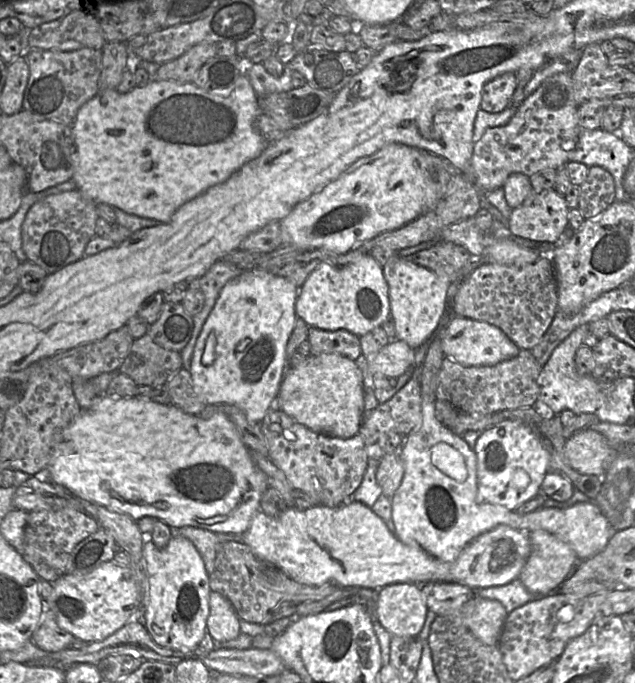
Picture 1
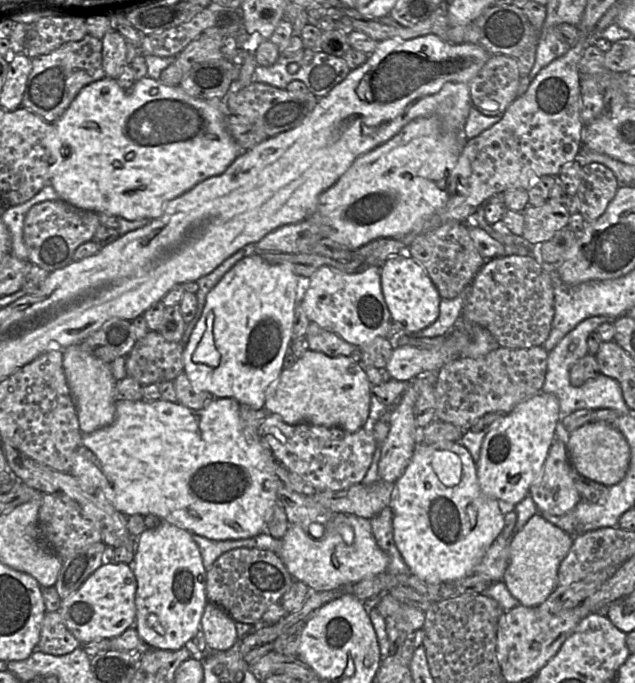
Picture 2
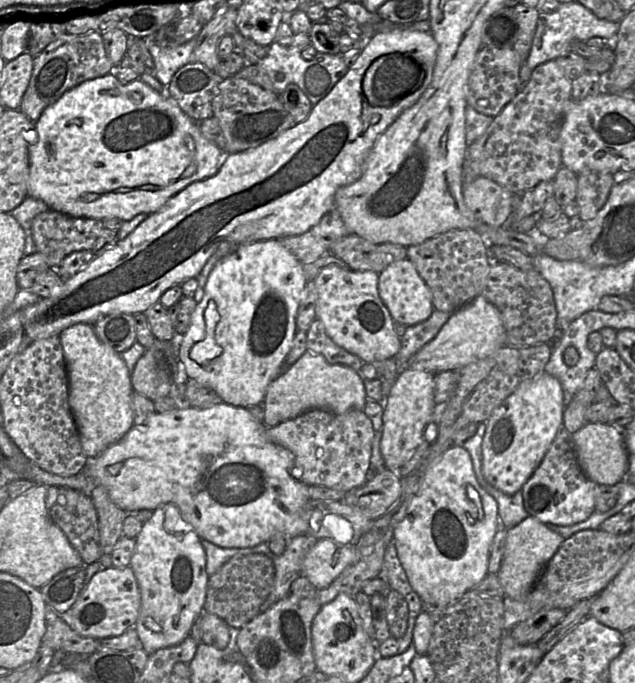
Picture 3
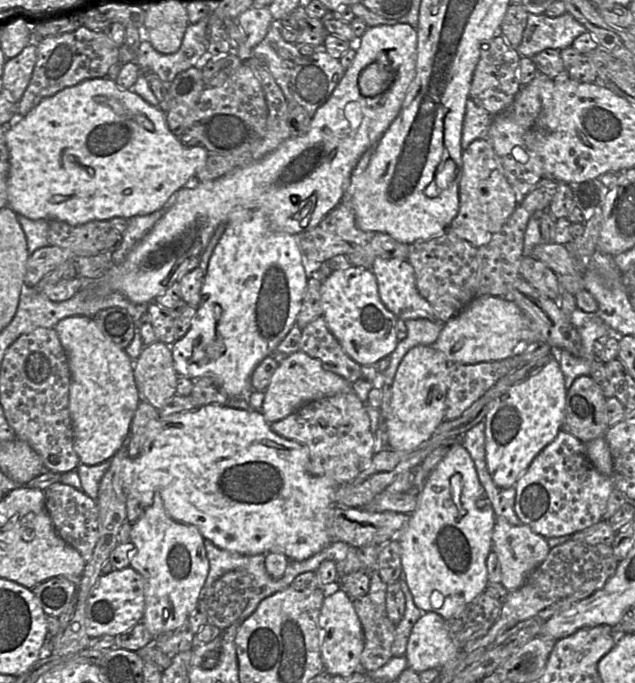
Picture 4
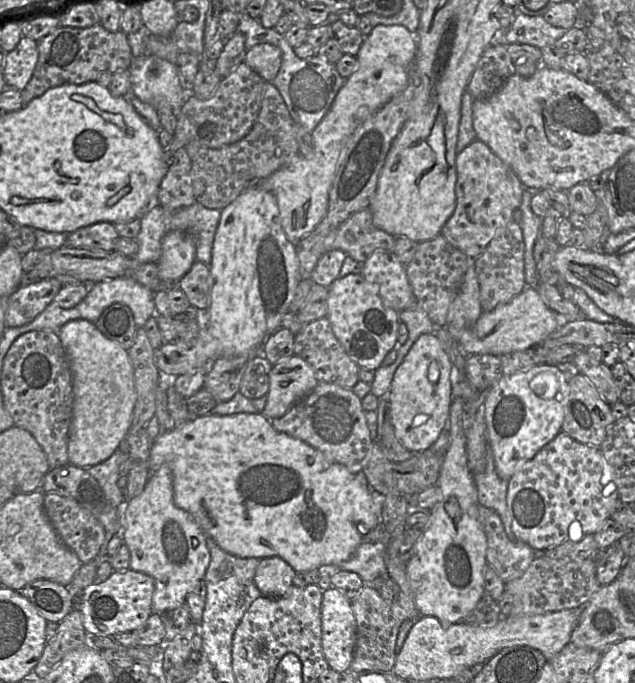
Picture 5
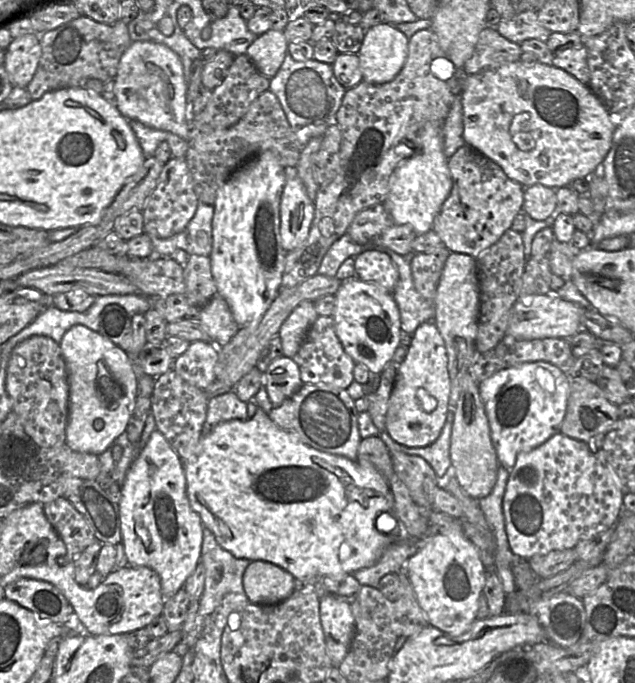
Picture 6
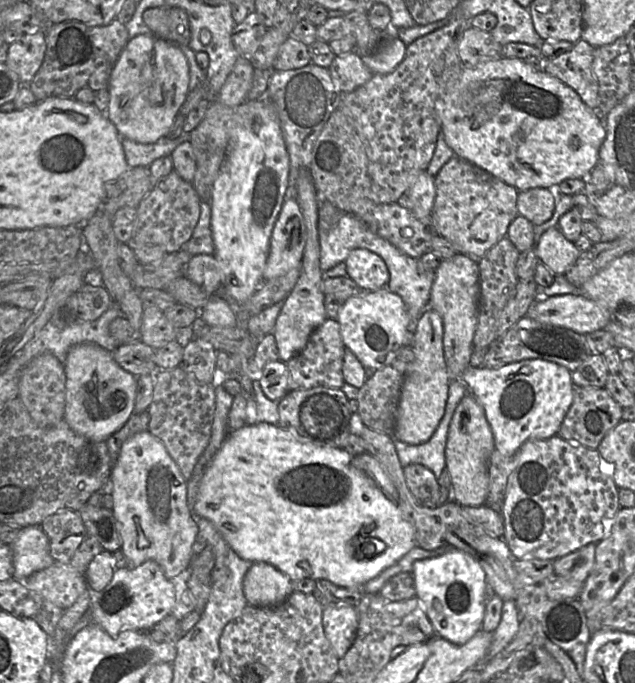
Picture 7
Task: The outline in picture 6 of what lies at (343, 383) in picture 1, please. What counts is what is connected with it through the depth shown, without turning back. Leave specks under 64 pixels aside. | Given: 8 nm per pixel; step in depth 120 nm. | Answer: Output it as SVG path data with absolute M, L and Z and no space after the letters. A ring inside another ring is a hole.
M289 357L275 359L264 372L264 386L274 408L292 396L302 384L299 367Z

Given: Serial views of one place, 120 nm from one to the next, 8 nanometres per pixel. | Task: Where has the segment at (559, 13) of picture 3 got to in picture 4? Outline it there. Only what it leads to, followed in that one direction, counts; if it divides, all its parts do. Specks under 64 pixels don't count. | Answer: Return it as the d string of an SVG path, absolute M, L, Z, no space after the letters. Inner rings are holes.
M568 12L555 18L529 13L522 41L515 50L521 57L532 59L546 49L572 47L574 40L584 32L588 32L587 29Z

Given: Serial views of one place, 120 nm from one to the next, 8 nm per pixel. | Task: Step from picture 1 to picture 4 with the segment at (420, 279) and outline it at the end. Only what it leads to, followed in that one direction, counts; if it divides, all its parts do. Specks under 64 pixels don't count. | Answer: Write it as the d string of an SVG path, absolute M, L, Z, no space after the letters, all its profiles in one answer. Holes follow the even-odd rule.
M379 257L371 270L382 302L397 318L438 321L430 303L418 292L413 266L407 259Z

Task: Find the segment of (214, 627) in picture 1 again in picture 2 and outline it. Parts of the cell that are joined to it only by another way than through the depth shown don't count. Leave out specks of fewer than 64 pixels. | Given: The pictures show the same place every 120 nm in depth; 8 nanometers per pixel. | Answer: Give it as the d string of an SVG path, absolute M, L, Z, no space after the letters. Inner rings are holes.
M207 602L200 622L208 649L227 651L236 639L235 621L219 606Z

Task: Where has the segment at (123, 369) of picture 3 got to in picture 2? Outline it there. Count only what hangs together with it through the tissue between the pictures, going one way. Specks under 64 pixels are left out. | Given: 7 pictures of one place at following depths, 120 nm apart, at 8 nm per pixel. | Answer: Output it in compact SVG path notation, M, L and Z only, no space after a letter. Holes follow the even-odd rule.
M80 344L63 349L63 368L83 435L111 425L116 416L114 390L117 381L110 364L84 351Z

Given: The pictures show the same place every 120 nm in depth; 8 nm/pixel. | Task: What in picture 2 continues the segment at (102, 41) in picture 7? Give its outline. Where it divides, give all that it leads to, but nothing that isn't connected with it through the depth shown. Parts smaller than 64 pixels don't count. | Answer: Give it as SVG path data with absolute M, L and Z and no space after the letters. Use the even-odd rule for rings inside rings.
M90 35L32 58L31 62L32 69L27 79L21 106L49 123L54 123L64 114L85 86L106 77L103 69L102 41Z

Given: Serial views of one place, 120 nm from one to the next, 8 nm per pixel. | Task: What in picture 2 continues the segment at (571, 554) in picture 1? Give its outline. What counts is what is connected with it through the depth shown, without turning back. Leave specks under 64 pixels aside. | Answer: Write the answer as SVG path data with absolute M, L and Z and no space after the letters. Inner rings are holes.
M540 513L534 514L520 531L514 532L509 544L509 564L502 580L520 605L533 607L546 601L558 586L558 569L572 543L570 534L549 523Z

